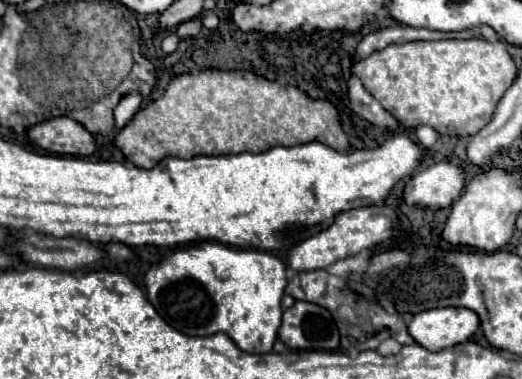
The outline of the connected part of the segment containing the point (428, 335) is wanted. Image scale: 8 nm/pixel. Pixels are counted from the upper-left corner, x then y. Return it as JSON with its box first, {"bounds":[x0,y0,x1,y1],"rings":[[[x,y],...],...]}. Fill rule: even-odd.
{"bounds":[408,307,480,351],"rings":[[[440,307],[414,315],[408,325],[408,331],[414,341],[426,347],[428,351],[440,351],[468,341],[478,327],[480,319],[472,309]]]}

